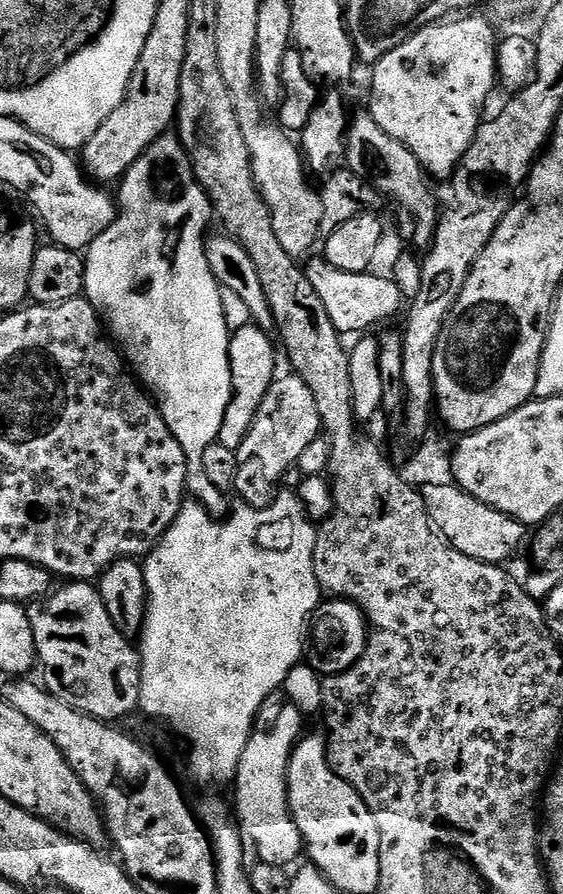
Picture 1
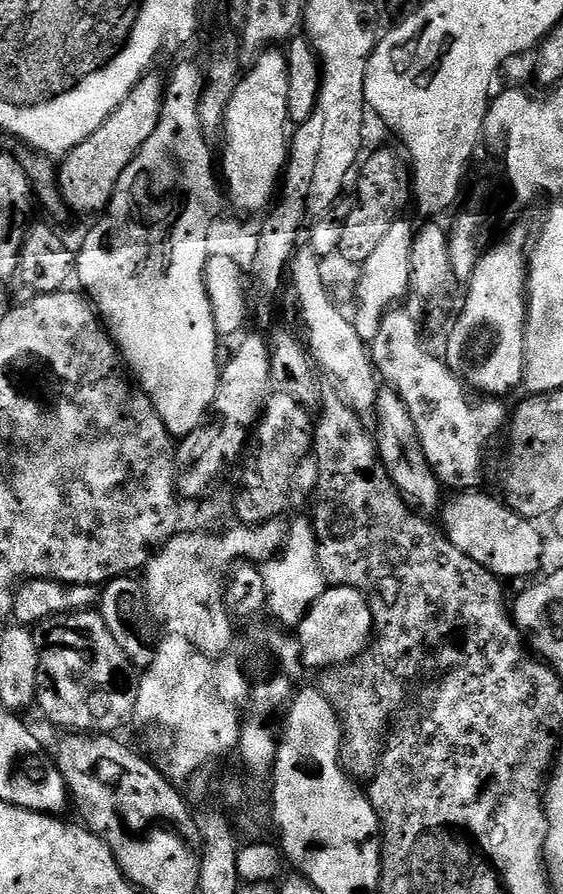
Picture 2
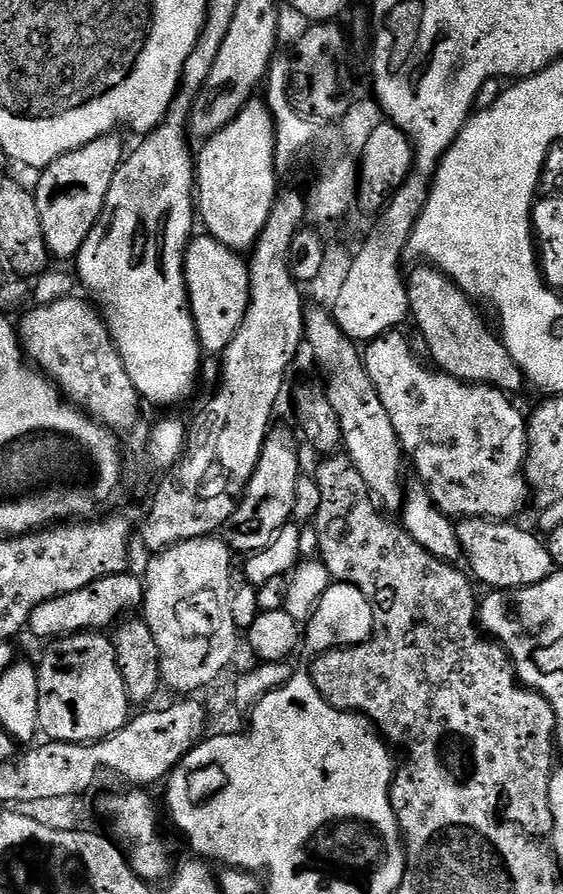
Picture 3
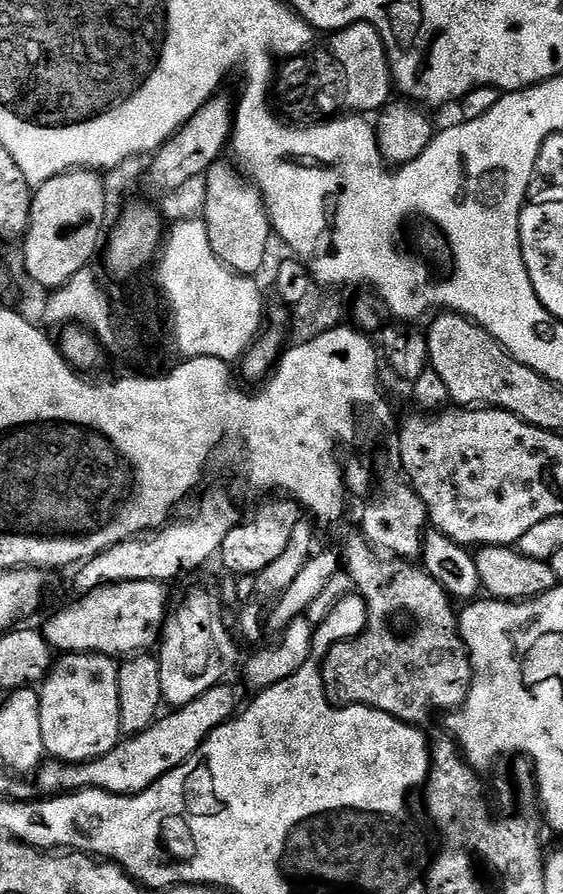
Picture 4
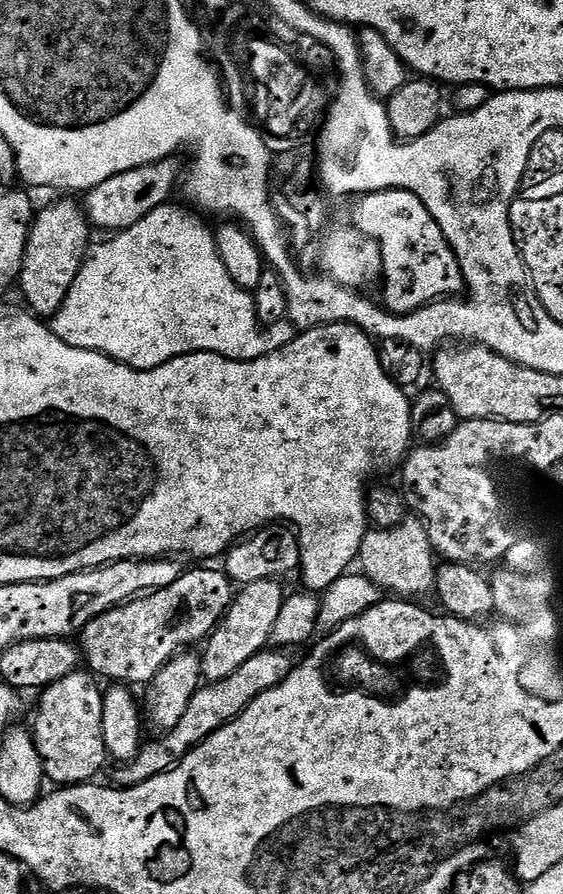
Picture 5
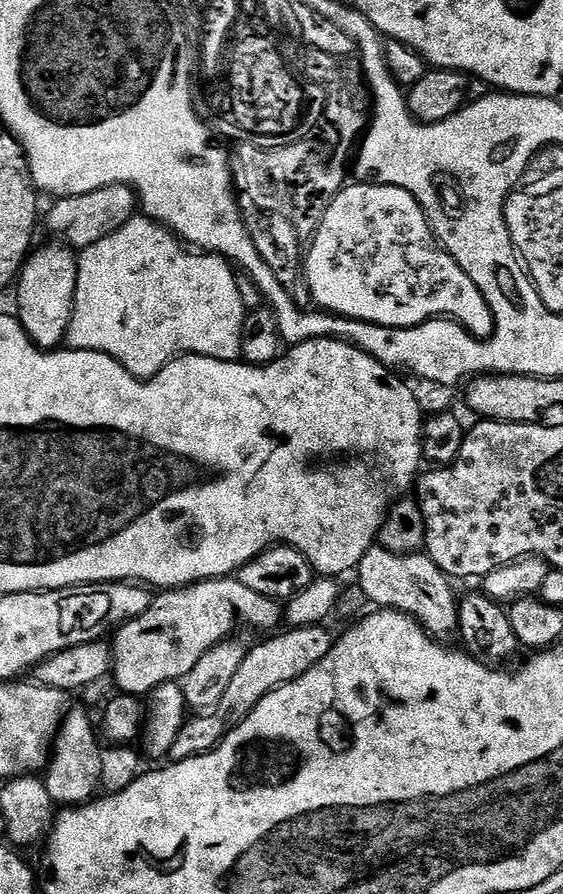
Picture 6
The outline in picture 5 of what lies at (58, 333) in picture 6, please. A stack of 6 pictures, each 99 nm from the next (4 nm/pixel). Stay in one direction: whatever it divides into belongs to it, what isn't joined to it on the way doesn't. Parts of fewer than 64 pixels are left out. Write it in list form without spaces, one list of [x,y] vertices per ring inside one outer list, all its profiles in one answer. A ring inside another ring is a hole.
[[[60,198],[57,204],[52,204],[49,208],[42,209],[41,212],[39,209],[28,230],[28,245],[22,262],[18,288],[24,291],[25,302],[23,301],[23,303],[40,318],[55,316],[56,311],[62,306],[62,302],[66,302],[66,294],[70,294],[70,286],[74,286],[74,278],[78,278],[78,270],[90,247],[88,217],[84,215],[83,207],[77,201],[75,204],[72,200],[75,199]]]

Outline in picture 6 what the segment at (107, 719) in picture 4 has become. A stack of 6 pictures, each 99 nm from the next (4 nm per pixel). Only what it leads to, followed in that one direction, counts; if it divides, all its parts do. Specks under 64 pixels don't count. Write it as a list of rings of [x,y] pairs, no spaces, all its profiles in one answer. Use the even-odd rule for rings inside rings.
[[[69,707],[64,721],[60,724],[60,732],[52,746],[52,759],[43,773],[42,779],[50,794],[53,805],[75,806],[86,804],[101,791],[102,778],[102,740],[92,729],[92,720],[84,708]]]

